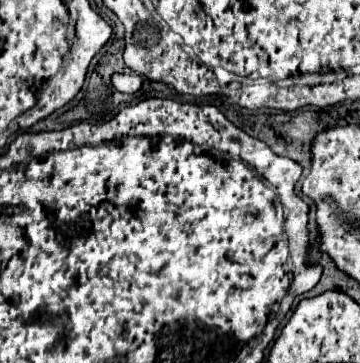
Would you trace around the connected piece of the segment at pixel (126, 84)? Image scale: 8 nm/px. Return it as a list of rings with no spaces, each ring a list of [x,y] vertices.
[[[114,74],[112,76],[112,86],[118,92],[126,92],[126,94],[134,94],[142,88],[142,78],[138,74]]]

